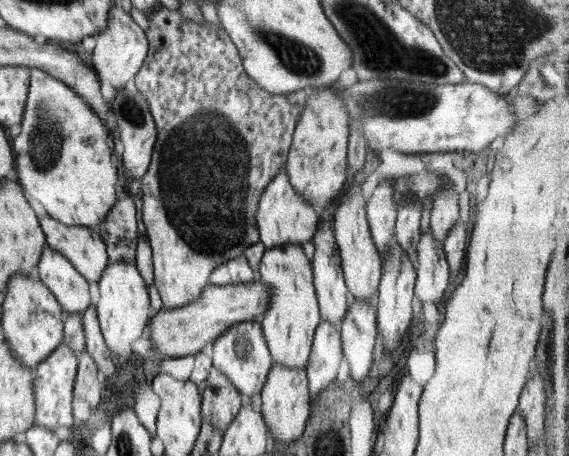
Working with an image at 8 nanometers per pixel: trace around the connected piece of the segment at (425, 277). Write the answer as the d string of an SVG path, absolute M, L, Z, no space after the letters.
M428 227L415 248L418 259L414 295L421 303L431 302L441 306L450 278L444 243L437 243L431 235L431 227Z

